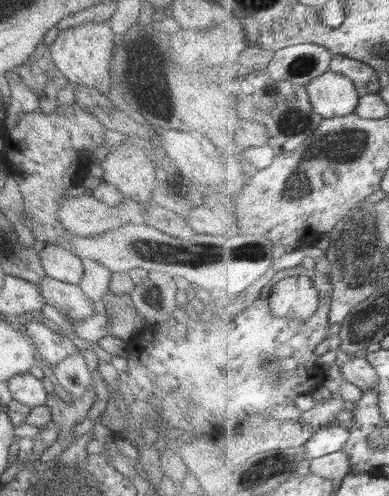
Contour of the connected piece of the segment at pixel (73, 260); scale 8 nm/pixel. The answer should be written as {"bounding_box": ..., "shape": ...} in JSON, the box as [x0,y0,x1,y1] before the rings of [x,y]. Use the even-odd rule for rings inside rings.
{"bounding_box":[38,245,82,285],"shape":[[[45,245],[38,253],[40,266],[47,278],[65,284],[78,285],[82,277],[81,260],[70,251]]]}

